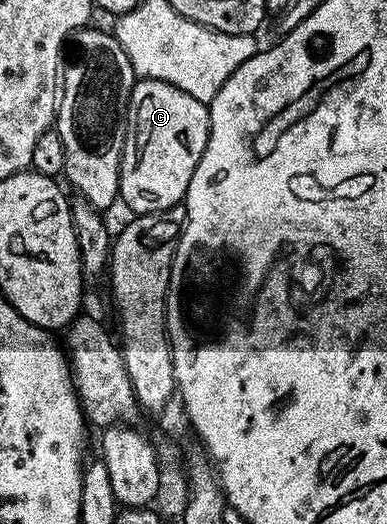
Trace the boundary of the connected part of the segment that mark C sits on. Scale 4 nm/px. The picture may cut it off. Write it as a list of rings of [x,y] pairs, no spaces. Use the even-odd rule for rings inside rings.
[[[147,77],[135,80],[130,96],[130,106],[126,112],[126,138],[124,151],[120,159],[120,194],[121,204],[126,204],[131,214],[162,213],[173,205],[181,205],[186,200],[188,183],[196,171],[196,163],[204,155],[204,147],[210,134],[210,106],[200,99],[192,99],[188,91],[172,87]]]

